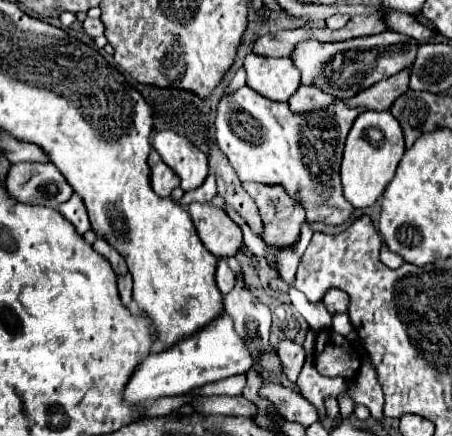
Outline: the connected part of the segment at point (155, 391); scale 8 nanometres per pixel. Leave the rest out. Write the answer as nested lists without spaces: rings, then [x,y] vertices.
[[[222,313],[216,321],[212,321],[208,327],[204,327],[196,335],[176,343],[170,349],[164,349],[162,353],[146,355],[138,363],[132,377],[128,379],[128,385],[124,387],[124,393],[122,393],[122,401],[128,405],[144,405],[160,397],[186,395],[210,381],[246,373],[250,367],[252,367],[252,357],[248,349],[242,345],[240,337],[234,333],[232,319],[226,313]]]

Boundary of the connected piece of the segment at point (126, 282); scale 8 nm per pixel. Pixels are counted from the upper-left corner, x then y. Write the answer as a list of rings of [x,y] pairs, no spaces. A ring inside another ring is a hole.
[[[126,275],[126,277],[118,277],[118,291],[120,291],[120,299],[126,307],[130,307],[130,301],[132,298],[132,277]]]

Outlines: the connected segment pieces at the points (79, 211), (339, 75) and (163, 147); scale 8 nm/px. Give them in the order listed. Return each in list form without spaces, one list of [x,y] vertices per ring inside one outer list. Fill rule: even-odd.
[[[74,193],[66,203],[62,203],[58,207],[58,211],[74,225],[78,235],[84,235],[90,229],[90,221],[88,221],[88,213],[84,207],[84,201]]]
[[[384,31],[368,37],[356,37],[340,43],[318,43],[318,41],[302,41],[296,45],[292,53],[294,65],[302,73],[302,83],[314,83],[322,91],[346,99],[354,97],[362,89],[368,89],[370,85],[388,79],[400,69],[406,69],[414,63],[416,51],[418,51],[418,41],[396,31]]]
[[[158,131],[152,141],[162,161],[180,177],[180,189],[198,189],[208,177],[208,157],[200,153],[186,137],[172,131]]]

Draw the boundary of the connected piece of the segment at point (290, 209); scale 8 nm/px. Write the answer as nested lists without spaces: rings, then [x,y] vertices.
[[[242,183],[242,187],[258,205],[264,223],[262,239],[276,247],[292,245],[300,235],[304,207],[294,197],[288,197],[280,185]]]

